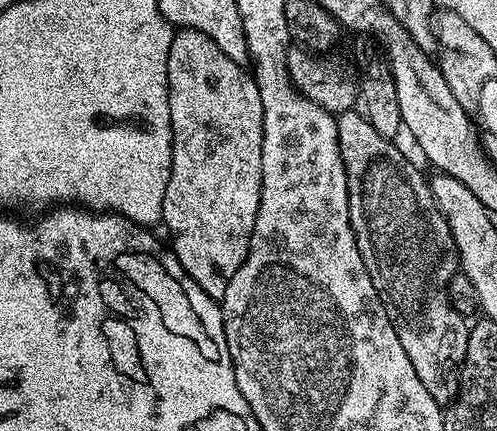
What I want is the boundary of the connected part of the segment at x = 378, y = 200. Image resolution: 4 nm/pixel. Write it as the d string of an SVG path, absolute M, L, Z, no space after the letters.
M355 108L339 114L336 127L340 155L348 176L350 227L356 236L362 263L366 263L366 271L370 271L374 291L378 291L382 307L386 307L394 331L398 331L398 343L402 343L406 355L410 355L410 363L414 363L414 371L418 371L422 387L430 391L440 406L447 406L460 389L460 367L464 364L470 328L465 317L448 303L448 284L458 272L458 254L452 232L436 209L429 182L420 181L419 171L404 158L395 140L374 131L363 113Z

